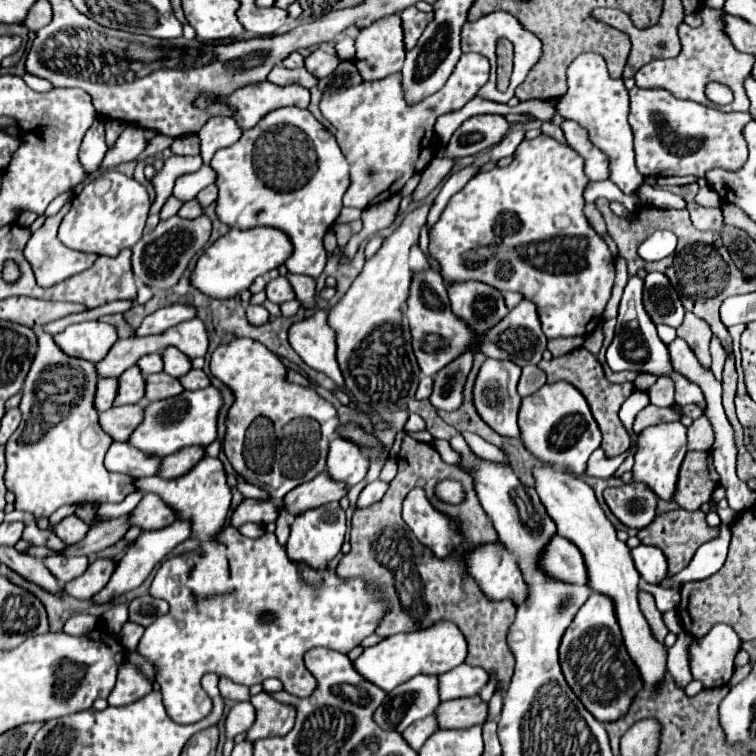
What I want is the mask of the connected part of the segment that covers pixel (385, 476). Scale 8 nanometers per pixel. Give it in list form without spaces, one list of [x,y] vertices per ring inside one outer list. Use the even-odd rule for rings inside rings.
[[[388,458],[388,461],[384,464],[379,479],[387,483],[391,482],[398,470],[398,461],[395,458]]]

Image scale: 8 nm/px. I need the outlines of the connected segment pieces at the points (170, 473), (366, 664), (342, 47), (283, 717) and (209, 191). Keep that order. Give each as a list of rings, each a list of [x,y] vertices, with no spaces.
[[[185,447],[173,455],[167,455],[161,459],[161,467],[157,471],[157,477],[161,479],[179,479],[181,475],[189,473],[201,459],[203,459],[205,449],[199,447]]]
[[[441,621],[425,631],[413,631],[413,633],[401,633],[391,635],[383,641],[379,641],[373,647],[363,649],[363,653],[353,661],[355,671],[367,679],[369,683],[377,685],[383,691],[391,691],[393,687],[409,681],[411,677],[423,673],[423,675],[441,675],[449,669],[463,663],[467,655],[467,643],[457,625],[449,621]]]
[[[343,37],[341,41],[335,43],[333,47],[335,55],[339,61],[351,61],[355,57],[355,45],[353,45],[353,37]]]
[[[259,693],[253,697],[255,707],[255,723],[247,729],[245,741],[257,741],[261,737],[275,737],[285,735],[295,723],[295,707],[285,705],[269,697],[267,693]]]
[[[215,185],[205,187],[203,191],[199,191],[199,193],[197,193],[197,197],[195,197],[195,199],[199,201],[199,205],[201,205],[201,207],[211,205],[211,203],[217,199],[217,187],[215,187]]]

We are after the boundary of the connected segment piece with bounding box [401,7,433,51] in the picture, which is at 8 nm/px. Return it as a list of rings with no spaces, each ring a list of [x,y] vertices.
[[[407,7],[405,11],[401,11],[401,19],[403,19],[403,31],[405,31],[405,49],[411,51],[423,29],[433,21],[433,13],[421,13],[415,7]]]

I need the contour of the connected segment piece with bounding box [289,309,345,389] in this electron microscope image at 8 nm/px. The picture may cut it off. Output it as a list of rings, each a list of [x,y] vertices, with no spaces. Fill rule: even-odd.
[[[319,309],[313,317],[293,323],[289,327],[289,343],[297,349],[299,357],[315,371],[325,373],[337,387],[345,387],[341,371],[335,361],[335,339],[327,325],[327,311]]]

